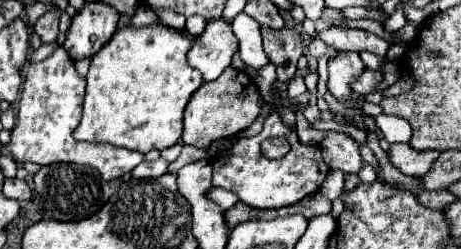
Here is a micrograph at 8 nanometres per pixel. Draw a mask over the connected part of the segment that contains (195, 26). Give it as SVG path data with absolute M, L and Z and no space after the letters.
M188 17L188 19L186 19L186 31L188 31L192 37L200 35L200 33L204 31L204 27L206 27L206 19L204 19L204 17Z

